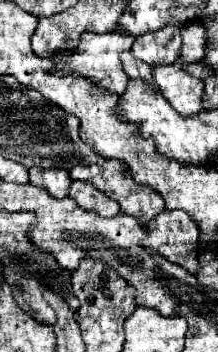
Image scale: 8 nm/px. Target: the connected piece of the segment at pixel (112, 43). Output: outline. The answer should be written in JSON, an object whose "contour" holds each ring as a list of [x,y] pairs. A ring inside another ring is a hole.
{"contour":[[[110,31],[110,33],[82,33],[80,43],[76,45],[72,57],[66,59],[66,61],[58,61],[58,65],[54,65],[54,69],[52,69],[52,73],[72,75],[72,77],[84,77],[84,79],[94,81],[96,85],[100,85],[108,93],[122,95],[124,89],[126,89],[128,77],[126,77],[126,73],[122,69],[120,53],[122,51],[130,51],[132,43],[134,43],[134,37],[130,37],[128,33],[120,33],[120,31]]]}

